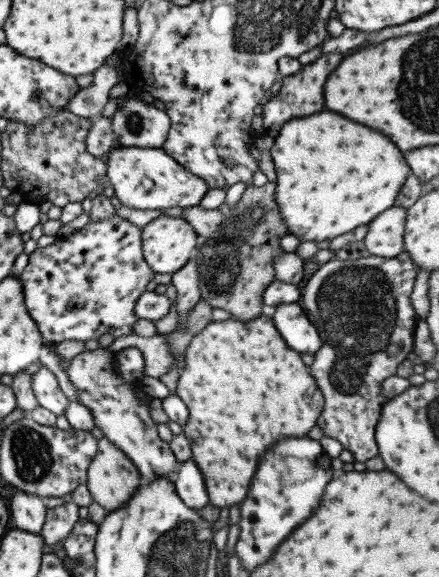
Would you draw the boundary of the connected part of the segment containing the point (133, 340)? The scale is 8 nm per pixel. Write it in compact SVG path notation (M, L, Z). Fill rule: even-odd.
M131 333L122 337L114 338L106 349L115 353L125 347L135 347L140 350L144 360L144 375L158 378L168 371L172 365L172 356L168 352L168 346L164 336L166 334L157 333L151 337L142 337Z

